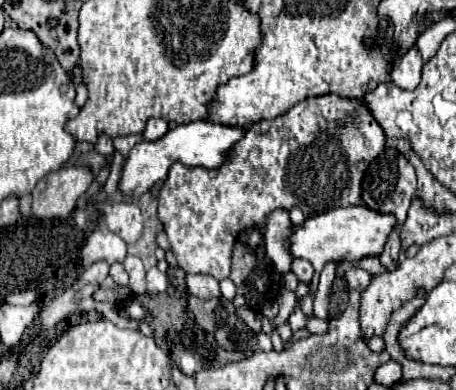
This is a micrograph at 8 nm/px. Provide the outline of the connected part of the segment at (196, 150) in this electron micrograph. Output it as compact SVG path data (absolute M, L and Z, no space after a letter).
M192 121L192 123L182 123L170 129L162 139L158 141L142 141L134 145L130 151L124 167L122 167L122 177L120 177L120 191L126 193L128 197L138 197L146 193L152 185L164 181L168 177L170 165L180 161L188 167L206 167L206 169L216 169L222 167L234 145L246 135L244 127L230 127L230 125L220 125L212 121Z

